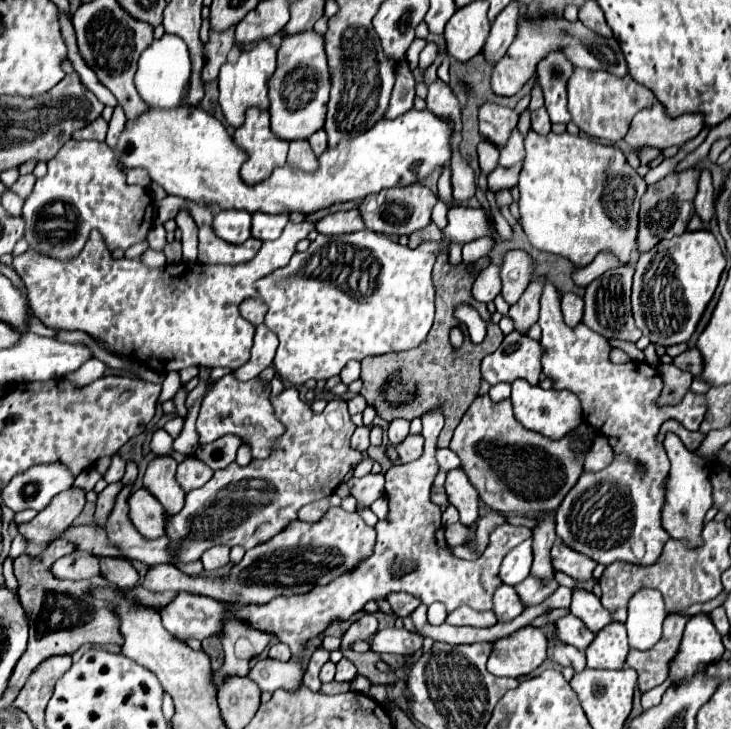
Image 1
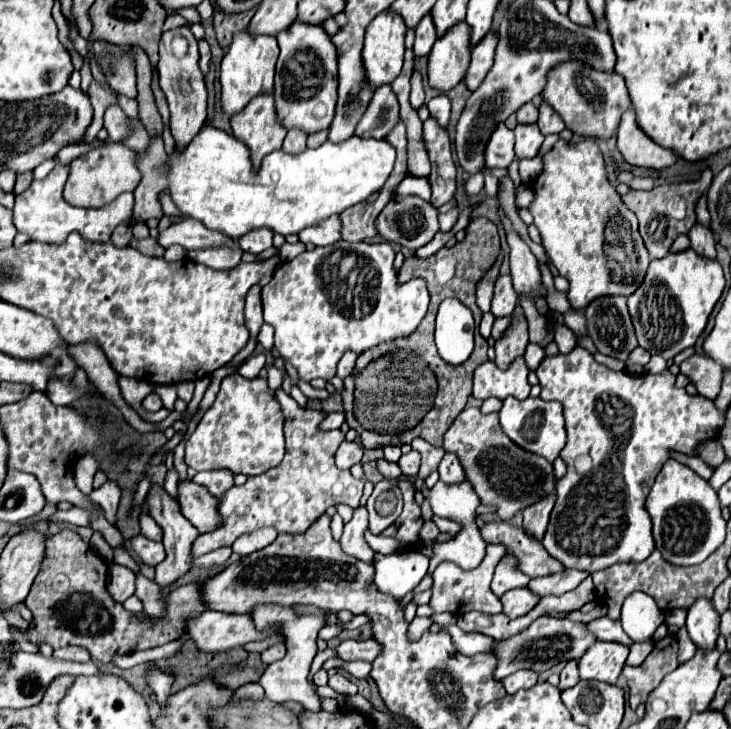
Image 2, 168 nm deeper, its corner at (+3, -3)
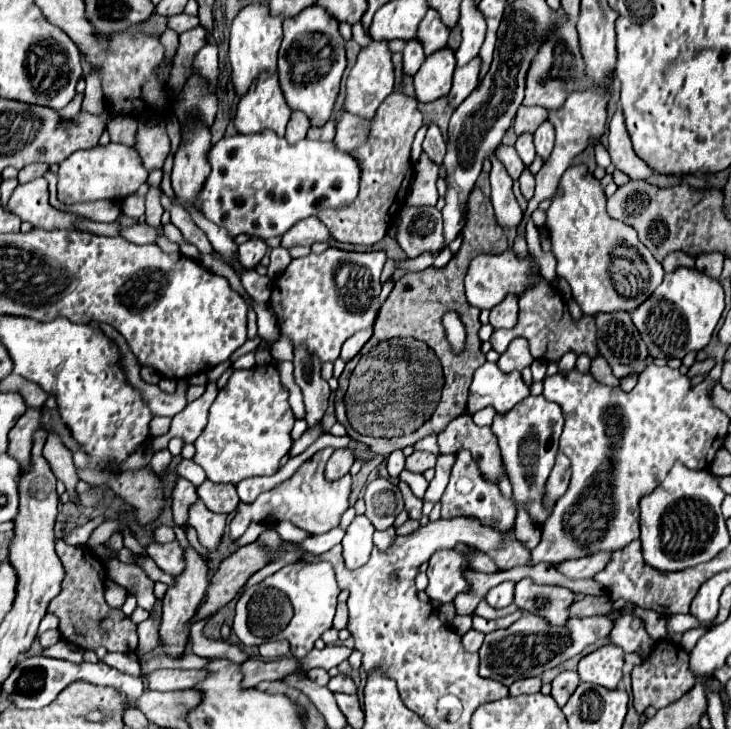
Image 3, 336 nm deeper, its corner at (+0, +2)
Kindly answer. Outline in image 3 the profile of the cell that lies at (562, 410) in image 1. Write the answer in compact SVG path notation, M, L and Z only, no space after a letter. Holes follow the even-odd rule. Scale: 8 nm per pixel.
M529 395L525 401L515 405L507 415L497 415L493 419L491 431L497 437L499 451L503 457L503 467L513 485L513 499L517 505L523 505L531 521L537 527L543 527L553 509L543 507L545 483L555 465L555 455L559 449L559 437L563 431L563 411L557 403L545 401L543 395Z

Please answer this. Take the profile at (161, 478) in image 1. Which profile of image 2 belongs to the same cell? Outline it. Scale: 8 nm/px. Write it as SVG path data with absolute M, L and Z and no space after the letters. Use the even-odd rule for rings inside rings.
M152 484L150 490L148 490L148 496L144 500L144 504L148 506L150 510L150 516L160 524L160 528L164 530L164 546L166 546L166 560L162 564L156 566L156 582L160 586L166 586L166 584L172 584L178 576L186 574L190 570L190 564L192 564L192 554L190 554L190 546L194 542L194 538L198 536L198 530L196 526L192 526L192 522L186 522L184 514L180 514L180 504L164 490L164 486L160 484Z

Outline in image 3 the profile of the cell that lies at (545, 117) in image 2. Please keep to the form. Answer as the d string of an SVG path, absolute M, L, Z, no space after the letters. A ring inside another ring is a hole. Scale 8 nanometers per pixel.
M545 121L533 135L533 143L537 149L537 157L543 159L543 163L549 159L551 151L553 151L553 141L555 141L555 133L549 121Z

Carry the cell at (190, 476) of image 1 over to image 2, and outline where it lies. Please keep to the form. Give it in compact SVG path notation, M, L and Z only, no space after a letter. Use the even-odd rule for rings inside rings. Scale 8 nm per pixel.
M192 480L178 482L178 502L182 514L198 528L198 532L210 532L220 526L220 516L216 512L216 498L206 486Z

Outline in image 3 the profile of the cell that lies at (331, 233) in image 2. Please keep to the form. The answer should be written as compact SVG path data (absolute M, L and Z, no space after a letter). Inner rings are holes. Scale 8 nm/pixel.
M307 217L293 225L285 235L281 235L281 247L291 249L295 245L313 245L315 241L329 241L327 227L317 217Z

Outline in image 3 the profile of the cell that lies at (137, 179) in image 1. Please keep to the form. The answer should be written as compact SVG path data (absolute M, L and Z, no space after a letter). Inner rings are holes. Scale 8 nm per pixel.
M109 143L107 147L93 147L87 151L75 151L75 155L67 157L59 163L57 171L57 199L63 205L81 203L81 201L95 201L99 197L109 201L123 201L125 197L133 195L143 183L147 181L147 171L143 169L141 157L135 149Z

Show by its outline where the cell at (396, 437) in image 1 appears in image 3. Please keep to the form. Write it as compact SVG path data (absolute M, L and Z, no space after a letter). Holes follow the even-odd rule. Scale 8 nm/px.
M393 451L391 457L387 457L389 477L391 477L391 479L397 479L403 469L405 469L405 455L403 455L403 451Z

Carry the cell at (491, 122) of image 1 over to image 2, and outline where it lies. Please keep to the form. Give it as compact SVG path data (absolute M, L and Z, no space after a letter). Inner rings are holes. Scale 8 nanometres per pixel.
M500 124L492 132L492 140L484 150L484 164L490 168L508 168L512 160L514 160L514 132L506 124Z

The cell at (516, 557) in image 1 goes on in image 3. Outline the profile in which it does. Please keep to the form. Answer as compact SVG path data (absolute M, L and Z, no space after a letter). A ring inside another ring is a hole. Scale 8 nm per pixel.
M507 581L507 583L501 583L497 587L493 587L487 595L485 595L485 601L493 607L493 609L503 609L507 605L513 603L513 589L515 589L515 583Z

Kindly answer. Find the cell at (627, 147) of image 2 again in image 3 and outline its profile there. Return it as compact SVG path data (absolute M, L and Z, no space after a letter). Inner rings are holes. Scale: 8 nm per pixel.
M621 107L615 111L615 115L611 117L611 123L609 123L607 151L609 151L611 163L615 165L615 169L623 171L631 179L649 179L653 175L653 171L645 165L645 161L641 161L633 151L629 133L625 129L625 119L623 119Z

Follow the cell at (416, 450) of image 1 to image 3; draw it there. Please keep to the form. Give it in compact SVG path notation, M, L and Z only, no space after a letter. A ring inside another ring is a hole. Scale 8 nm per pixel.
M413 451L413 455L407 457L407 469L411 473L425 473L427 469L435 467L437 455L435 453L427 453L427 451Z

